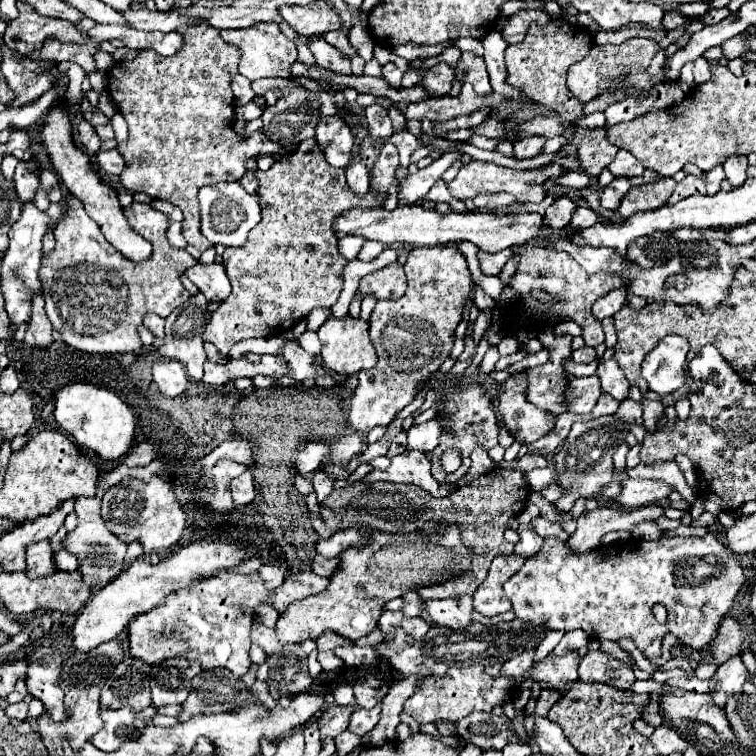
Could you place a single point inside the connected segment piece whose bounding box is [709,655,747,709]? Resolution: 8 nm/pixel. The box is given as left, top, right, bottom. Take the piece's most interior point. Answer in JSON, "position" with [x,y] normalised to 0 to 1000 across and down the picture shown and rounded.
{"position":[966,896]}

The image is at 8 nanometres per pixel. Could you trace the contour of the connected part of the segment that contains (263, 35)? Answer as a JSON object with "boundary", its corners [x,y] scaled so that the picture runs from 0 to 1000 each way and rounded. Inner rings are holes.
{"boundary":[[[340,30],[324,38],[300,38],[292,41],[292,52],[303,60],[311,60],[319,70],[316,75],[316,97],[329,107],[345,102],[382,102],[382,89],[393,78],[390,60],[372,44],[366,30]]]}

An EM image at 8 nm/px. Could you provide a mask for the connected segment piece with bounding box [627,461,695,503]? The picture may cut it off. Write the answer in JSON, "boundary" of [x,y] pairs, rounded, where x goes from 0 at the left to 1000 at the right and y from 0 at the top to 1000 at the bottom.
{"boundary":[[[872,610],[869,615],[853,615],[845,612],[843,618],[829,623],[832,631],[856,631],[856,634],[874,634],[882,642],[888,642],[893,649],[898,649],[903,655],[903,660],[909,660],[911,665],[919,663],[919,652],[917,647],[906,639],[903,623],[898,620],[898,615],[893,610]]]}

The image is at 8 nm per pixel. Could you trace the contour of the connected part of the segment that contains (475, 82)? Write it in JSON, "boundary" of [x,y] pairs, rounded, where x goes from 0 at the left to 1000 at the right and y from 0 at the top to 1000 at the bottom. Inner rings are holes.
{"boundary":[[[612,70],[607,78],[607,86],[602,89],[602,104],[610,110],[623,110],[626,118],[636,126],[649,120],[647,112],[647,99],[642,94],[642,81],[639,75],[631,75],[626,70]]]}

